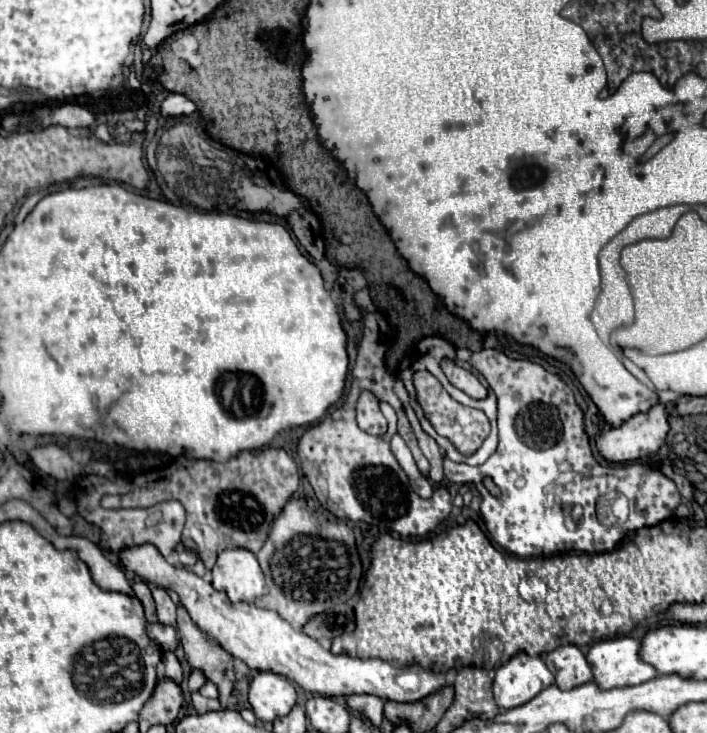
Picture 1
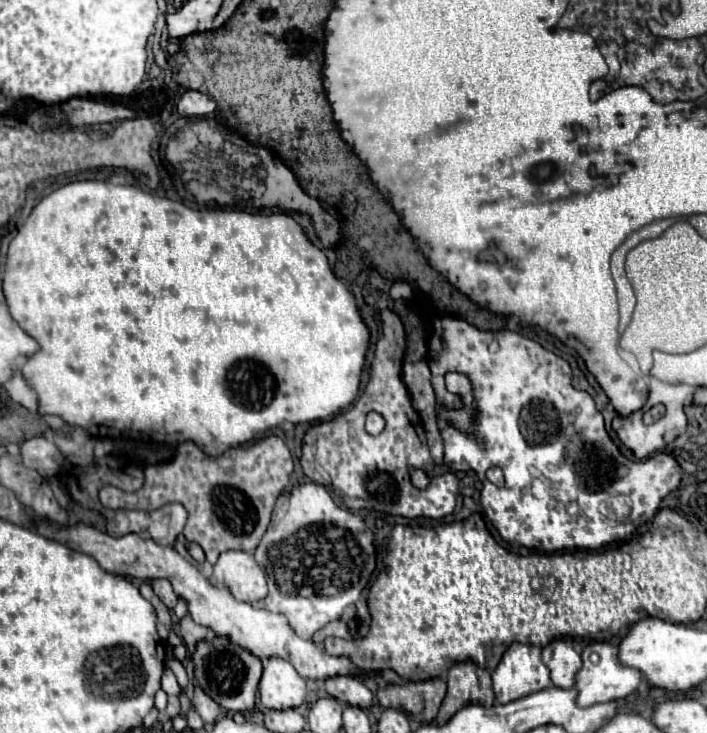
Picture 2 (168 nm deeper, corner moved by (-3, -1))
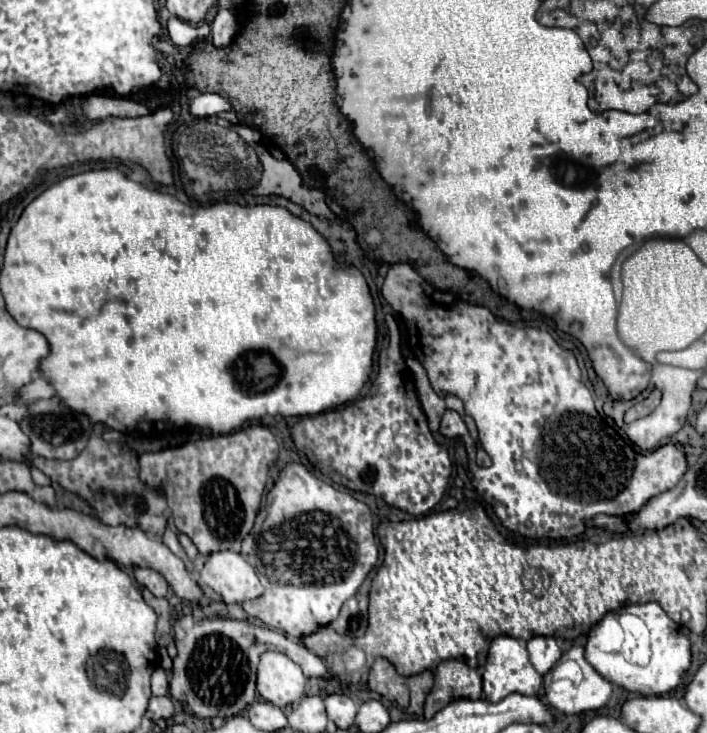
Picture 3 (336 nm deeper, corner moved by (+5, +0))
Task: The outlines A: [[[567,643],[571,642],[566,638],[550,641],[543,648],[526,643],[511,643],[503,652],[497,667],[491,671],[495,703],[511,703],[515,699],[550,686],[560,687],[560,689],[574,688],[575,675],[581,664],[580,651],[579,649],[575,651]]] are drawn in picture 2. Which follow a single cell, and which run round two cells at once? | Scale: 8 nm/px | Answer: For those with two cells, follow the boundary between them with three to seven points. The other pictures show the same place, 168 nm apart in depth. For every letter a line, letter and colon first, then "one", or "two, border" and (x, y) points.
A: two, border (542, 648), (541, 660), (547, 668), (548, 677), (552, 685)

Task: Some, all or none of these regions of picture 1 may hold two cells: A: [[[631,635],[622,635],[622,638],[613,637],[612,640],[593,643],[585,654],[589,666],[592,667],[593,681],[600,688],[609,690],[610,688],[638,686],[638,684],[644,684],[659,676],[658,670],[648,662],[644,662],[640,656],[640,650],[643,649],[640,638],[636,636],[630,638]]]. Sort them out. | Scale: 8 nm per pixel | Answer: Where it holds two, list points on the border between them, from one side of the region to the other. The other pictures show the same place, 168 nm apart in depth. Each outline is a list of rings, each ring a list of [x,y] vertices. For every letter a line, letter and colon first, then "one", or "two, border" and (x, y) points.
A: one

